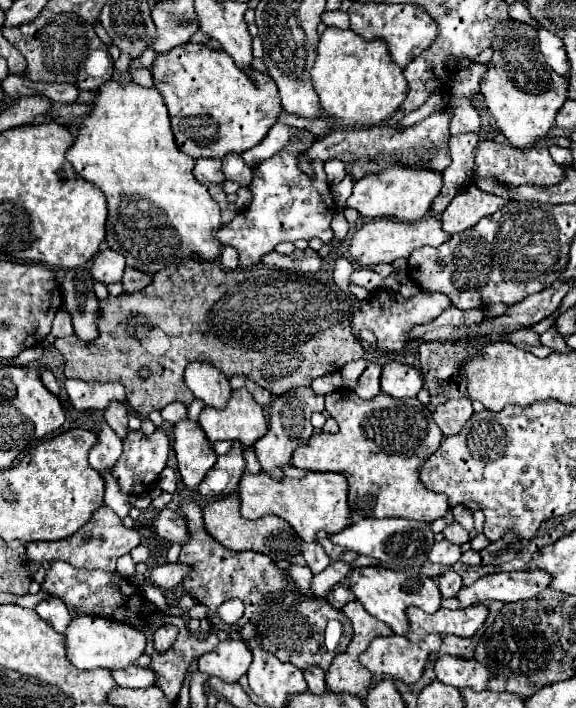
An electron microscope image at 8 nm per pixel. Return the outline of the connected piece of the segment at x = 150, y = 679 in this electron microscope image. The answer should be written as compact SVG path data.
M141 666L115 670L113 676L115 676L115 682L123 688L147 688L155 684L155 678L157 678L157 674L151 668L141 668Z

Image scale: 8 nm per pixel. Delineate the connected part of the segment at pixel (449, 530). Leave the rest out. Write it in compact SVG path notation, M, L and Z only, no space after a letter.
M459 522L449 524L449 526L443 530L443 534L445 534L445 538L447 538L449 542L453 542L453 544L465 544L465 542L469 542L469 532L467 532Z

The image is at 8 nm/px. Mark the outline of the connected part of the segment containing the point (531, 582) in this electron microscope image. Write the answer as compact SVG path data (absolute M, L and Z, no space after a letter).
M523 570L523 572L497 572L479 578L475 584L461 588L457 600L463 606L483 604L487 600L517 602L535 598L551 582L551 574L545 570Z

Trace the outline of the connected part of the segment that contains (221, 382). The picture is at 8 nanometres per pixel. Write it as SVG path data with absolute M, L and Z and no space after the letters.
M191 362L185 370L185 384L205 406L225 408L231 398L229 380L209 364Z

